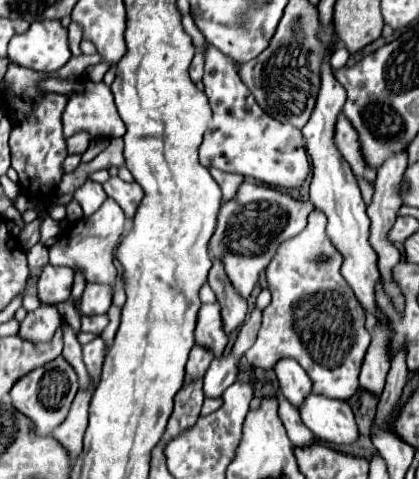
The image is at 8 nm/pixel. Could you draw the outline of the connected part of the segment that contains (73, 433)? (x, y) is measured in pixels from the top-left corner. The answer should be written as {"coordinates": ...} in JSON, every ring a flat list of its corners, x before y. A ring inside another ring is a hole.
{"coordinates":[[90,379,90,389,86,389,86,393,82,393,82,389,76,393,70,415,52,433,68,449,72,459,76,459,78,453,82,451,82,433,86,433,86,417,88,417,90,397,92,397,94,389,96,389,96,383]]}

